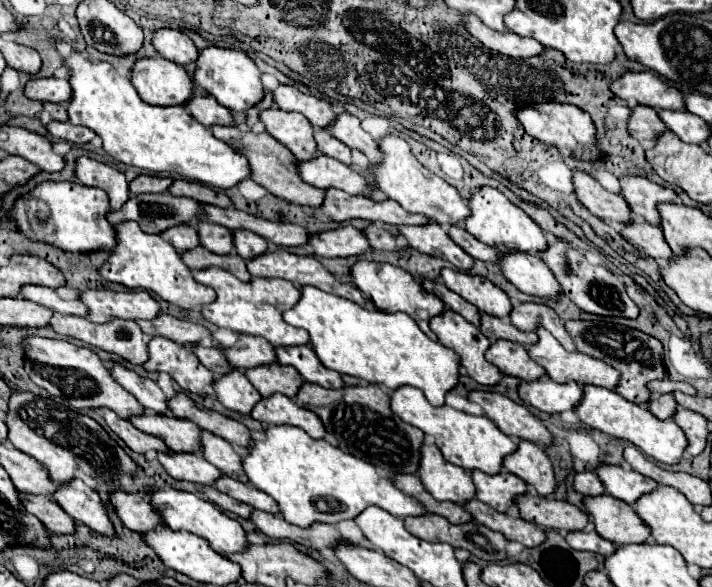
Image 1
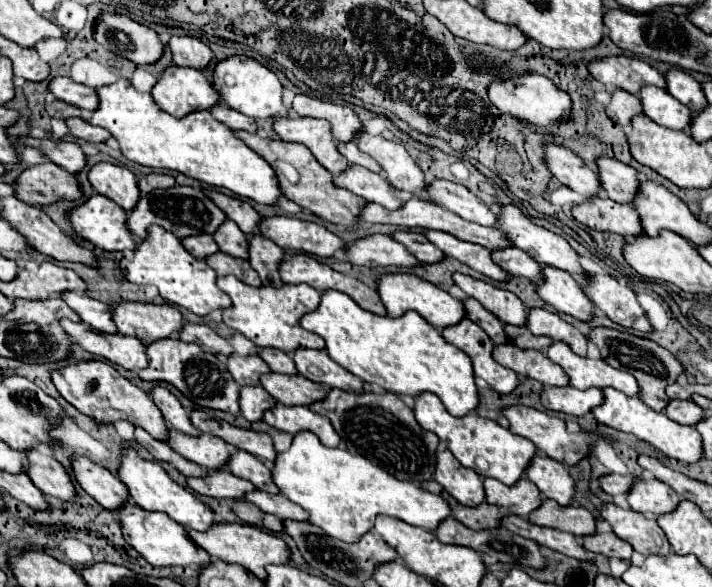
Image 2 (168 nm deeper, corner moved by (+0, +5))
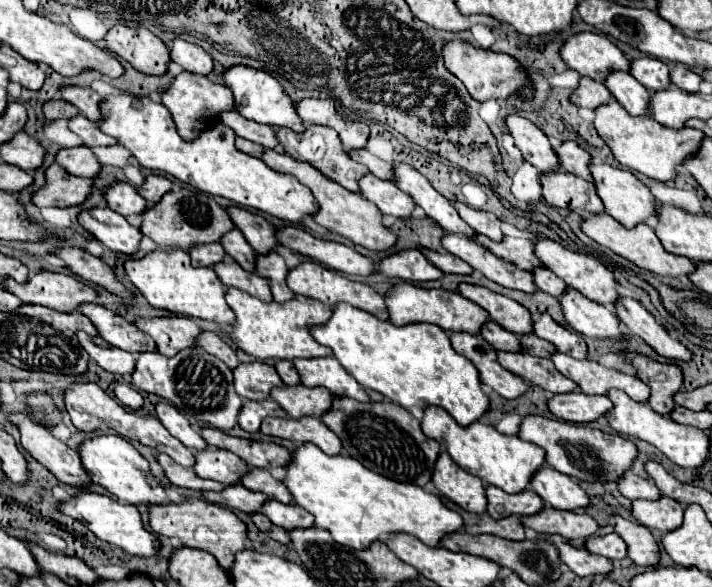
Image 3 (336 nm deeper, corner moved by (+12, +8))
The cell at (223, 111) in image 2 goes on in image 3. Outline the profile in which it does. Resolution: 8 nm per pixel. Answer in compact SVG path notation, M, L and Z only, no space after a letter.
M236 110L224 112L224 116L220 116L220 122L230 126L236 132L236 136L246 138L246 140L256 142L256 144L262 144L266 148L276 148L280 144L276 138L276 130L272 126L262 126L262 124L252 122L252 120L246 120Z

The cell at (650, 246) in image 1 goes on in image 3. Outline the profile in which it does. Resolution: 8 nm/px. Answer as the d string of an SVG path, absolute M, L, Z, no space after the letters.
M562 168L542 174L540 184L542 196L550 206L568 208L572 212L578 212L580 216L584 212L604 212L604 204L600 204L592 182L580 180L578 176Z

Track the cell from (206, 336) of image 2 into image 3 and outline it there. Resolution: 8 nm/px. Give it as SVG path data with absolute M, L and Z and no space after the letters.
M202 332L202 334L200 334L200 340L198 340L198 346L204 348L208 354L218 356L218 358L220 358L228 368L232 368L232 370L240 364L236 352L234 352L224 340L220 340L220 338L218 338L216 334L212 334L212 332Z

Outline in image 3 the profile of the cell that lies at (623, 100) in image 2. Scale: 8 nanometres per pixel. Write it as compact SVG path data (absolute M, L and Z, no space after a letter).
M580 78L578 88L570 94L570 102L580 108L594 110L600 104L608 104L612 100L612 94L608 88L604 88L602 82L596 82L592 78Z

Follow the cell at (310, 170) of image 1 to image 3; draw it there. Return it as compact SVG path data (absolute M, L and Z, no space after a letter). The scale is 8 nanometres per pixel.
M370 174L360 180L360 188L362 188L362 196L368 198L370 202L374 202L382 214L388 214L394 218L404 218L404 220L412 218L416 204L394 182L380 180Z

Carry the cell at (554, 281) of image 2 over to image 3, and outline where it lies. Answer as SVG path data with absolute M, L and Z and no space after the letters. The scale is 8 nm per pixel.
M566 290L560 298L562 310L570 326L588 336L588 338L602 338L602 340L624 340L626 332L620 330L620 318L616 316L614 308L604 308L602 304L596 304L588 300L586 296L580 296L576 290Z

